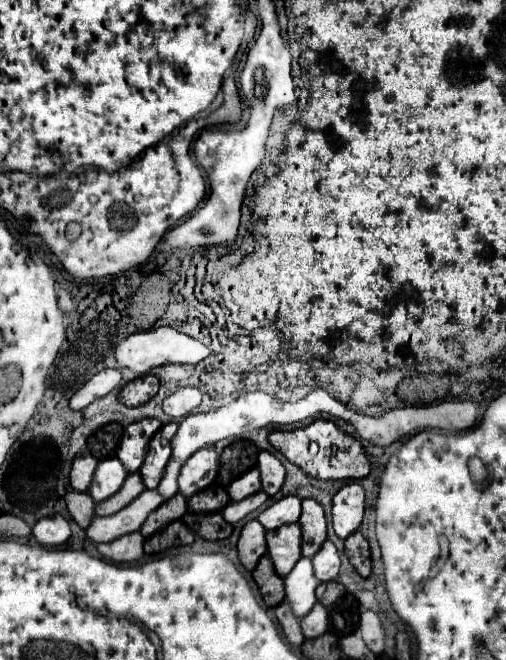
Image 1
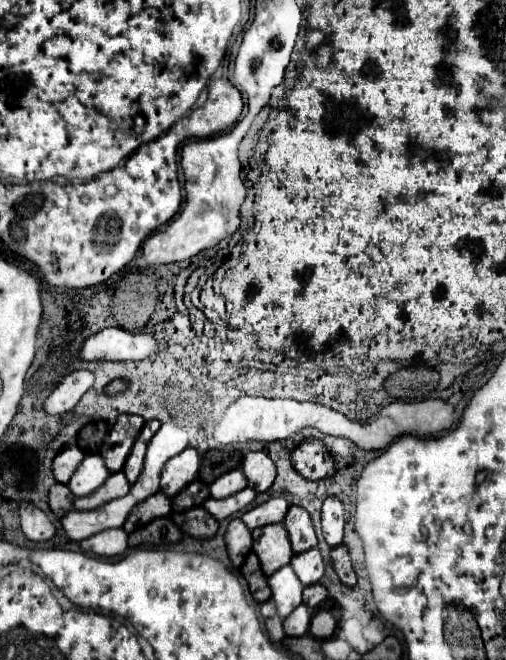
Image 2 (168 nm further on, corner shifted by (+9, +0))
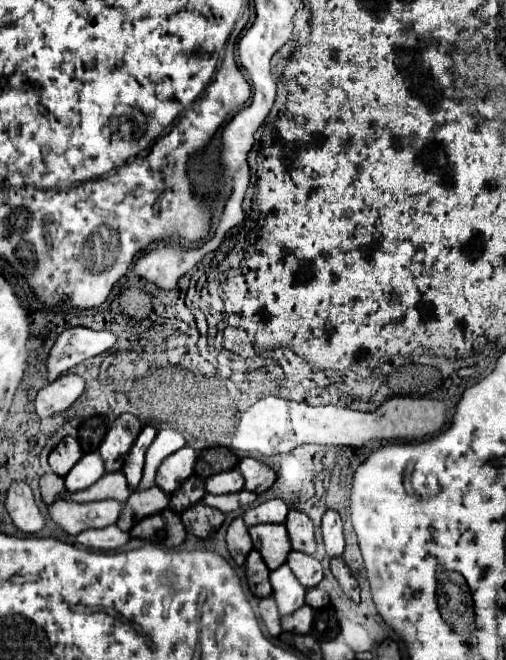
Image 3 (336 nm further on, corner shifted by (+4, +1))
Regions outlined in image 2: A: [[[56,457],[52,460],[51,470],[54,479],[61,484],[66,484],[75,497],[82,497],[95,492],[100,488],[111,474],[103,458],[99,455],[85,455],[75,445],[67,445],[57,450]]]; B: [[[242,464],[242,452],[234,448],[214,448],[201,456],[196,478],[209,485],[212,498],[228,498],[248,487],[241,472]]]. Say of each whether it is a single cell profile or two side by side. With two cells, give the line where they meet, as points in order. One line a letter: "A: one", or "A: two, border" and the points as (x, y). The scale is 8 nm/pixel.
A: two, border (85, 455), (71, 474), (67, 485)
B: two, border (240, 469), (232, 469), (220, 475), (209, 485)

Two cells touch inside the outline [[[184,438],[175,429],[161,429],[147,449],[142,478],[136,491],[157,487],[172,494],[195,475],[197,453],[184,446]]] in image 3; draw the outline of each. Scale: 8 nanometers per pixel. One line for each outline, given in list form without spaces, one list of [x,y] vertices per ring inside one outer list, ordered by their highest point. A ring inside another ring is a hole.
[[[161,429],[147,449],[142,478],[136,491],[145,491],[149,490],[150,487],[154,487],[156,485],[156,473],[161,463],[164,463],[164,459],[172,455],[172,453],[182,449],[184,445],[184,438],[181,437],[179,431]]]
[[[182,446],[182,449],[165,458],[156,473],[157,487],[168,494],[175,492],[185,480],[195,475],[196,456],[192,447]]]

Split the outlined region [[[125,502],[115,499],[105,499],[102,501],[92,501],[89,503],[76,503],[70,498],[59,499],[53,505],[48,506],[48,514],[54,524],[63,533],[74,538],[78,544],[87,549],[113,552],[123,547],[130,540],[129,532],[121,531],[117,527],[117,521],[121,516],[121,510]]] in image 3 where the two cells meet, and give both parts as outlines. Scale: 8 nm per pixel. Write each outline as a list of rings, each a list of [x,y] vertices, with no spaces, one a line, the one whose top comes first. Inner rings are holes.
[[[68,497],[48,506],[48,514],[63,533],[75,538],[88,529],[104,529],[116,525],[124,505],[125,502],[115,499],[76,503]]]
[[[116,525],[104,529],[88,529],[76,535],[74,541],[91,550],[113,552],[130,540],[129,532],[121,531]]]

